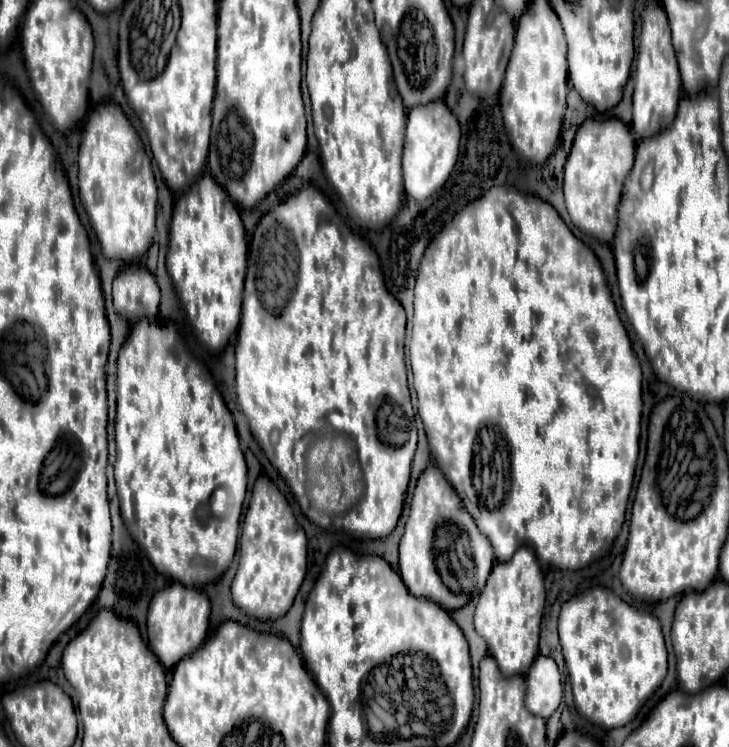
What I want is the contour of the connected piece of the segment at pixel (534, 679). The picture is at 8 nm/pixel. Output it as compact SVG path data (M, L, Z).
M537 656L535 664L527 672L525 704L529 712L547 720L559 708L561 696L563 696L563 686L555 660L547 656Z

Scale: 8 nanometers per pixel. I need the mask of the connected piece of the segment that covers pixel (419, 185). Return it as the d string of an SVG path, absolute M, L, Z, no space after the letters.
M439 100L439 104L427 104L427 108L415 108L407 114L407 134L403 146L403 178L405 194L417 202L435 194L449 178L459 156L459 122L453 112Z

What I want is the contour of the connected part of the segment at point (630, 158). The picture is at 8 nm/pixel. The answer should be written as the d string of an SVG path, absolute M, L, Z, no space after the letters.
M585 120L577 130L565 164L565 204L571 222L601 244L611 246L617 228L617 206L627 174L635 162L635 138L621 120Z

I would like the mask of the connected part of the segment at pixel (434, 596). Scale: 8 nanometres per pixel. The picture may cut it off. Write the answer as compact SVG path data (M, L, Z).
M429 466L417 480L411 514L399 544L399 574L407 590L417 598L439 604L447 612L455 612L483 590L493 562L491 544L487 544L487 538L475 528L459 496L455 496L445 476Z

